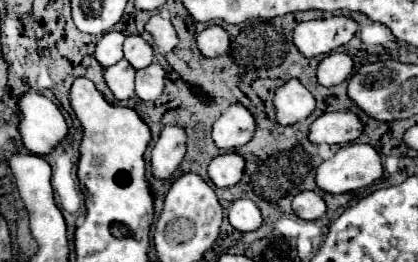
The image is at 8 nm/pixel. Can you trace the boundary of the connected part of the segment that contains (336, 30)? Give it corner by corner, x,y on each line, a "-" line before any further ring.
329,16
313,22
299,22
293,30
293,44
305,58
331,54
347,44
357,32
357,22
345,16

